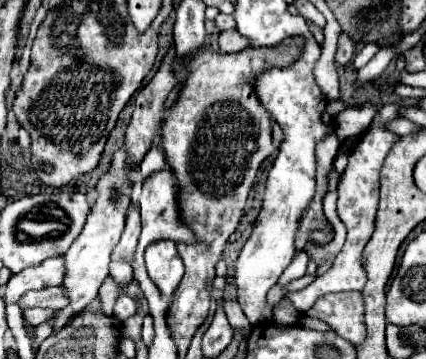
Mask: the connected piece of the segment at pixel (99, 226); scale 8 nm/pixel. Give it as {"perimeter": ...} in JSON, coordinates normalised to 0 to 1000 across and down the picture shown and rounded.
{"perimeter":[[[279,412],[265,435],[265,457],[246,490],[228,507],[228,557],[204,602],[204,624],[195,646],[181,657],[181,669],[167,680],[167,691],[148,708],[153,724],[153,780],[148,780],[148,813],[162,830],[162,847],[129,869],[124,880],[124,930],[148,919],[171,880],[181,880],[204,847],[214,847],[232,813],[232,797],[256,769],[256,730],[261,702],[279,680],[293,591],[308,563],[308,474],[298,474],[298,429],[289,429],[293,412]]]}

